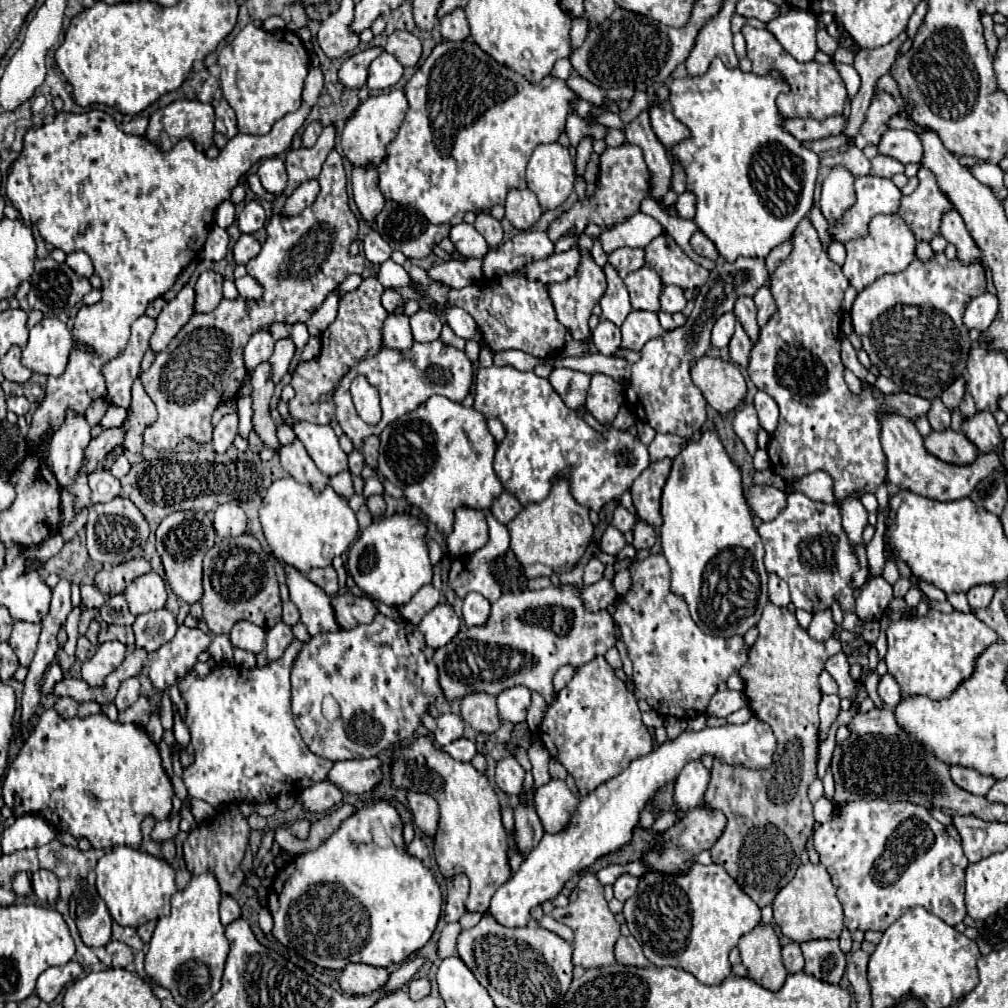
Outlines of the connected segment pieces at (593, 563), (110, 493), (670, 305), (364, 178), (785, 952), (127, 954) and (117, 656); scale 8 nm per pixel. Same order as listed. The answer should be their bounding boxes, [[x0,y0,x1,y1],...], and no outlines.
[[583,558,605,586],[89,470,119,504],[659,286,687,314],[353,166,385,224],[781,942,805,974],[105,940,133,968],[81,640,127,686]]

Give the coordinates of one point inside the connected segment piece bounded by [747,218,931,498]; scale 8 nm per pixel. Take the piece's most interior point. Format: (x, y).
(823, 426)

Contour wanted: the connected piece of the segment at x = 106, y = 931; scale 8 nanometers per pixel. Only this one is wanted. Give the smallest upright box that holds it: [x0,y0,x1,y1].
[69,876,113,946]

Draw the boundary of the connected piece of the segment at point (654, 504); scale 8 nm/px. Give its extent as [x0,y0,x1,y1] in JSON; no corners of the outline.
[631,458,671,528]

